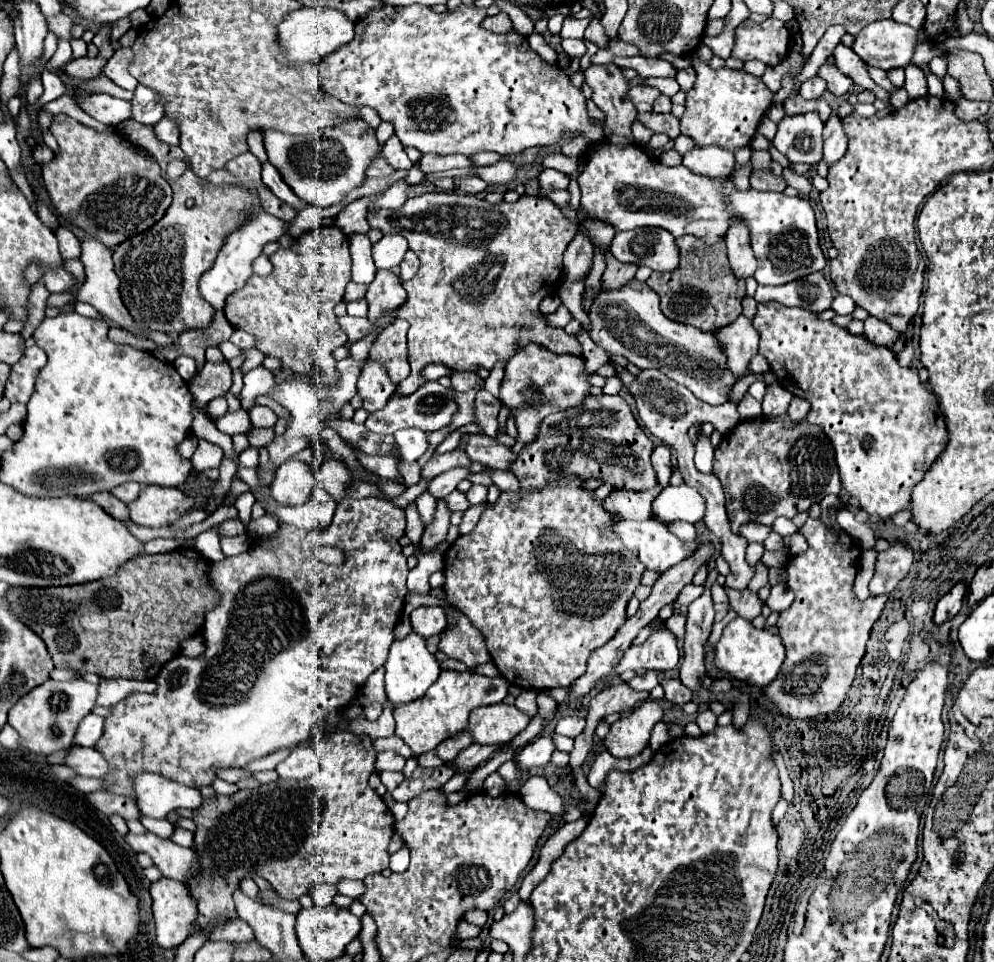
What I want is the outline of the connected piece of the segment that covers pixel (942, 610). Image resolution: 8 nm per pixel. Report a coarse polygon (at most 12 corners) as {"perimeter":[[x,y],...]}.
{"perimeter":[[966,583],[954,585],[936,605],[934,625],[950,621],[960,611]]}

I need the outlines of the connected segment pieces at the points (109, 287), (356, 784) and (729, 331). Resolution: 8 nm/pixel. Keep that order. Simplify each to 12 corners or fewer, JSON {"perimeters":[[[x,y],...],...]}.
{"perimeters":[[[84,233],[80,261],[86,281],[76,299],[132,329],[120,299],[112,251]],[[368,735],[302,781],[194,809],[194,931],[240,881],[280,897],[388,867],[394,815]],[[740,315],[712,331],[726,355],[728,371],[750,375],[758,333]]]}

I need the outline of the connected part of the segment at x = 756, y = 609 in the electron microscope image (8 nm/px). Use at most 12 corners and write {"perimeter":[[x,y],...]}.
{"perimeter":[[728,589],[726,595],[740,617],[752,621],[762,603],[748,589]]}

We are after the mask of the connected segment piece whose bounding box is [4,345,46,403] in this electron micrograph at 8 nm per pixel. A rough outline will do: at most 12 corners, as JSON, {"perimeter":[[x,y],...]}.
{"perimeter":[[32,345],[12,367],[6,393],[28,403],[46,353]]}

